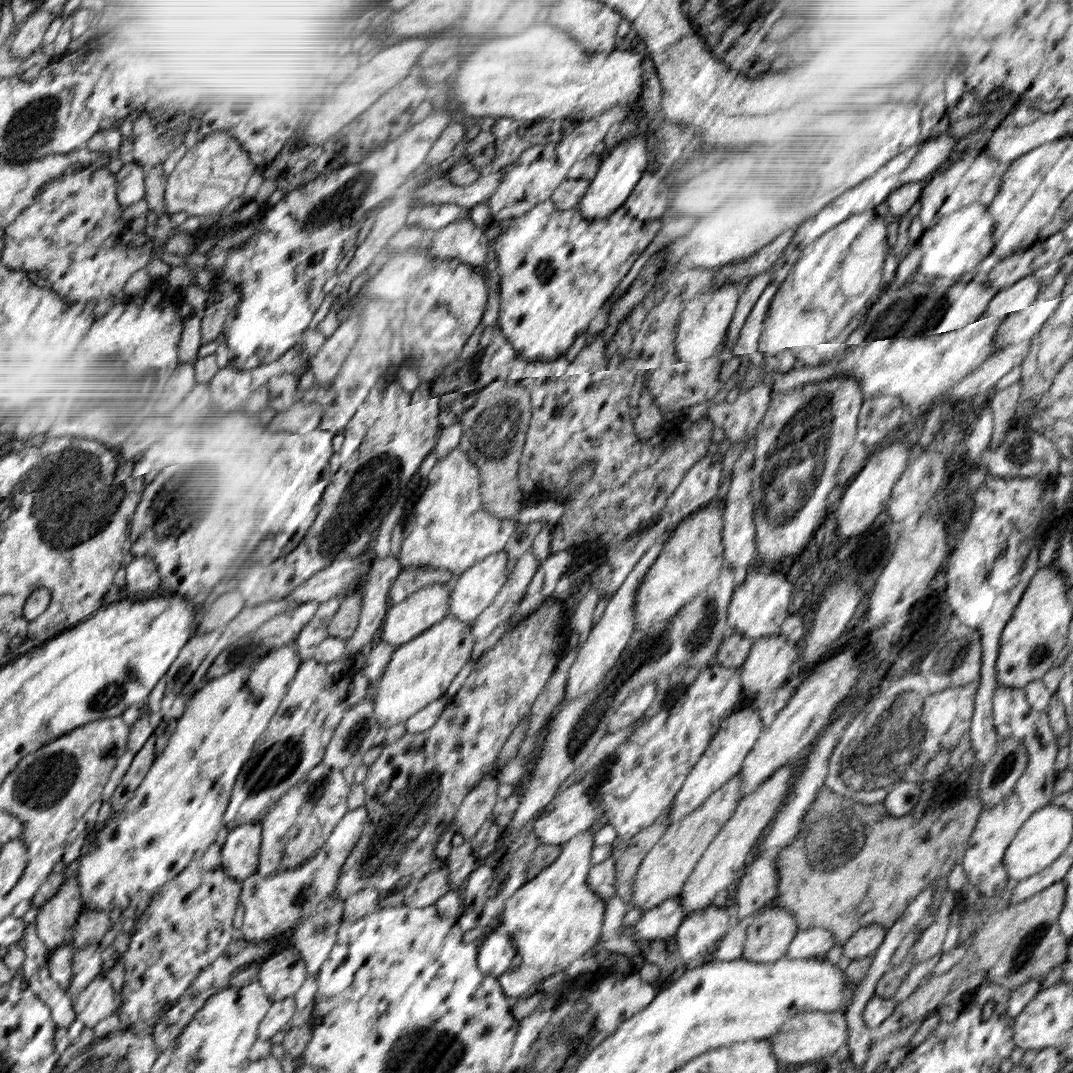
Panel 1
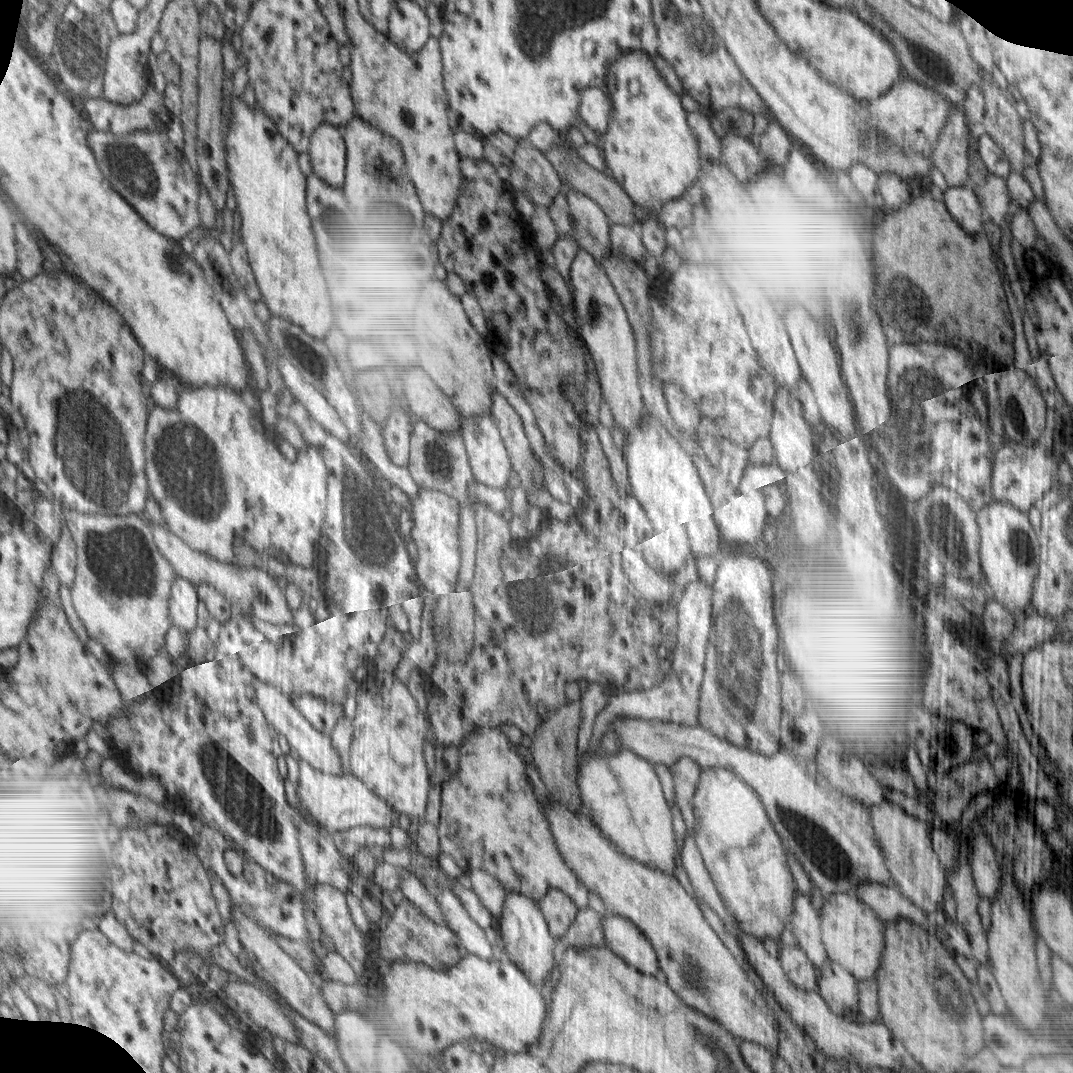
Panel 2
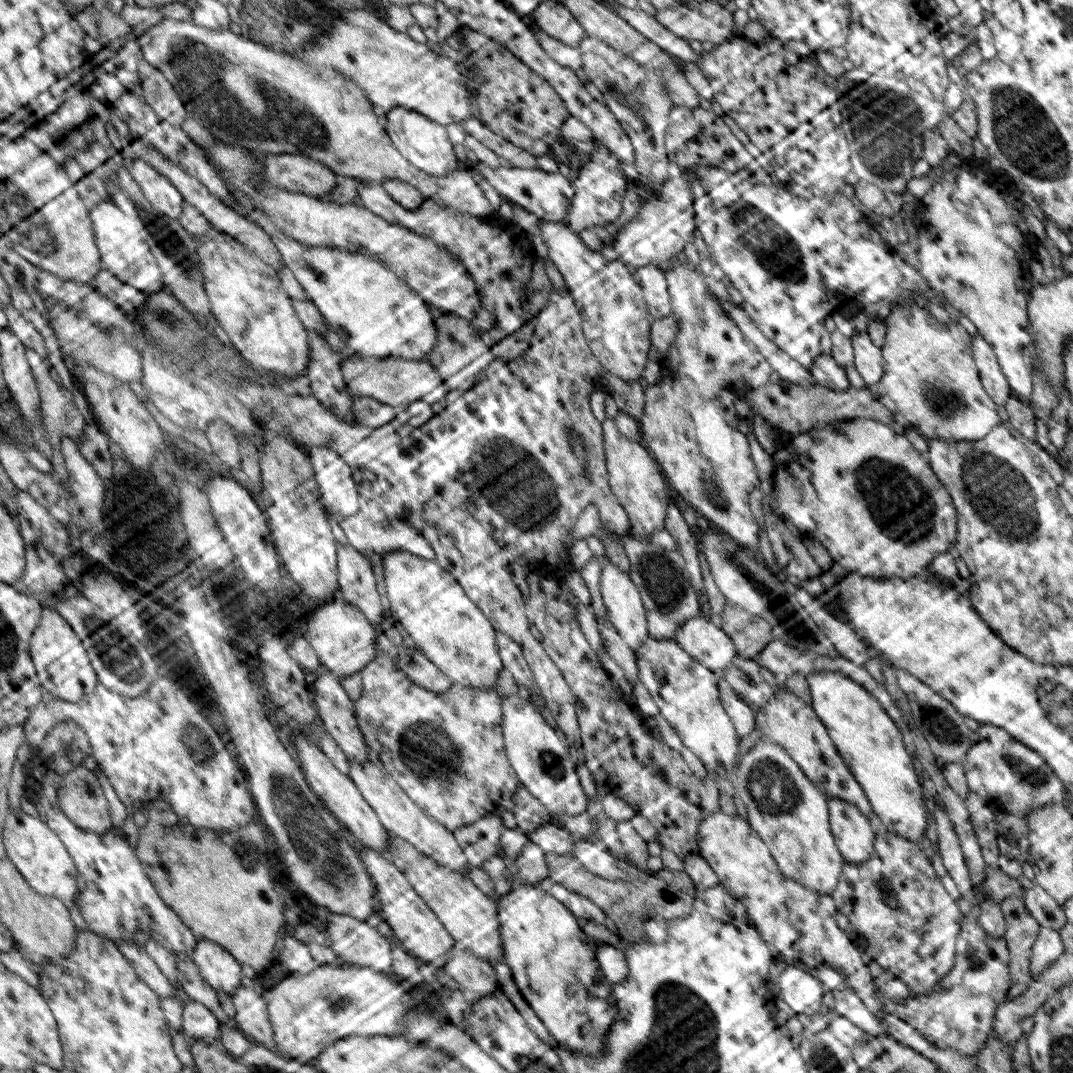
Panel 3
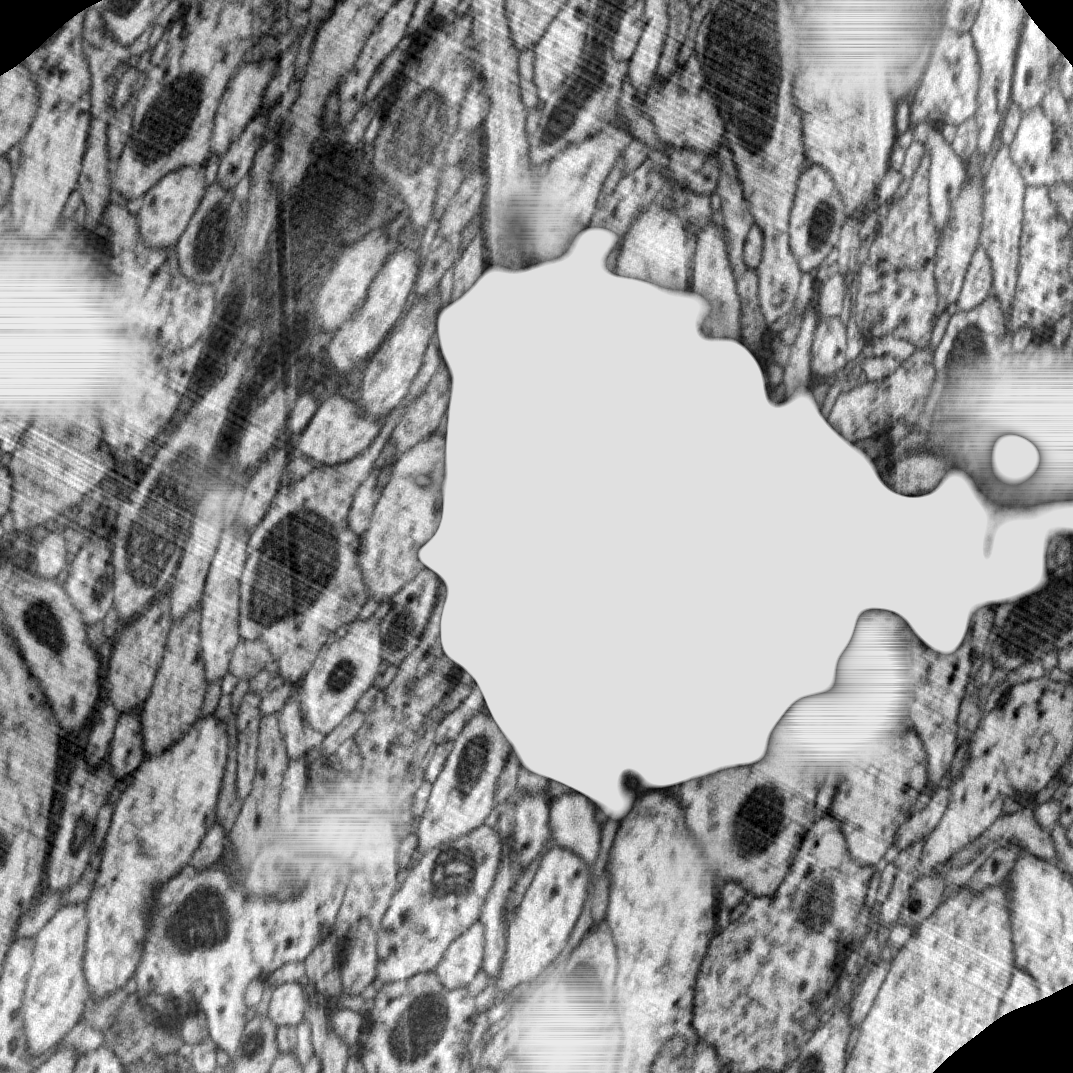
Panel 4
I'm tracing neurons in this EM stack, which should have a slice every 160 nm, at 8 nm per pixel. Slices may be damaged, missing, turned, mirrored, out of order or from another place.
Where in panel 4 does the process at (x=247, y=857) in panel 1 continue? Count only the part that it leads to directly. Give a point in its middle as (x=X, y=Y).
(x=461, y=962)

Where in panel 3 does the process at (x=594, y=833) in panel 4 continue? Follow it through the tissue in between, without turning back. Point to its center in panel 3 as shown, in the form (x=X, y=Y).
(x=780, y=660)

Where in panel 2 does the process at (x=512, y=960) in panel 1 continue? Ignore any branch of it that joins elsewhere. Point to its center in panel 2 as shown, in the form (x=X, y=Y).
(x=596, y=108)

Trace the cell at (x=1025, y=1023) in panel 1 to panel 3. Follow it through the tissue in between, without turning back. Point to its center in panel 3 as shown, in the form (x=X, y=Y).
(x=5, y=1026)

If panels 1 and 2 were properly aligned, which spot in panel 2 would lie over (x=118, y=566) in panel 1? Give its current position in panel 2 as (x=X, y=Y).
(x=141, y=388)

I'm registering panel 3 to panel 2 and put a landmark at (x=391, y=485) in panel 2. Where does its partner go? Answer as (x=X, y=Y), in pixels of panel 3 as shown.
(x=702, y=540)

